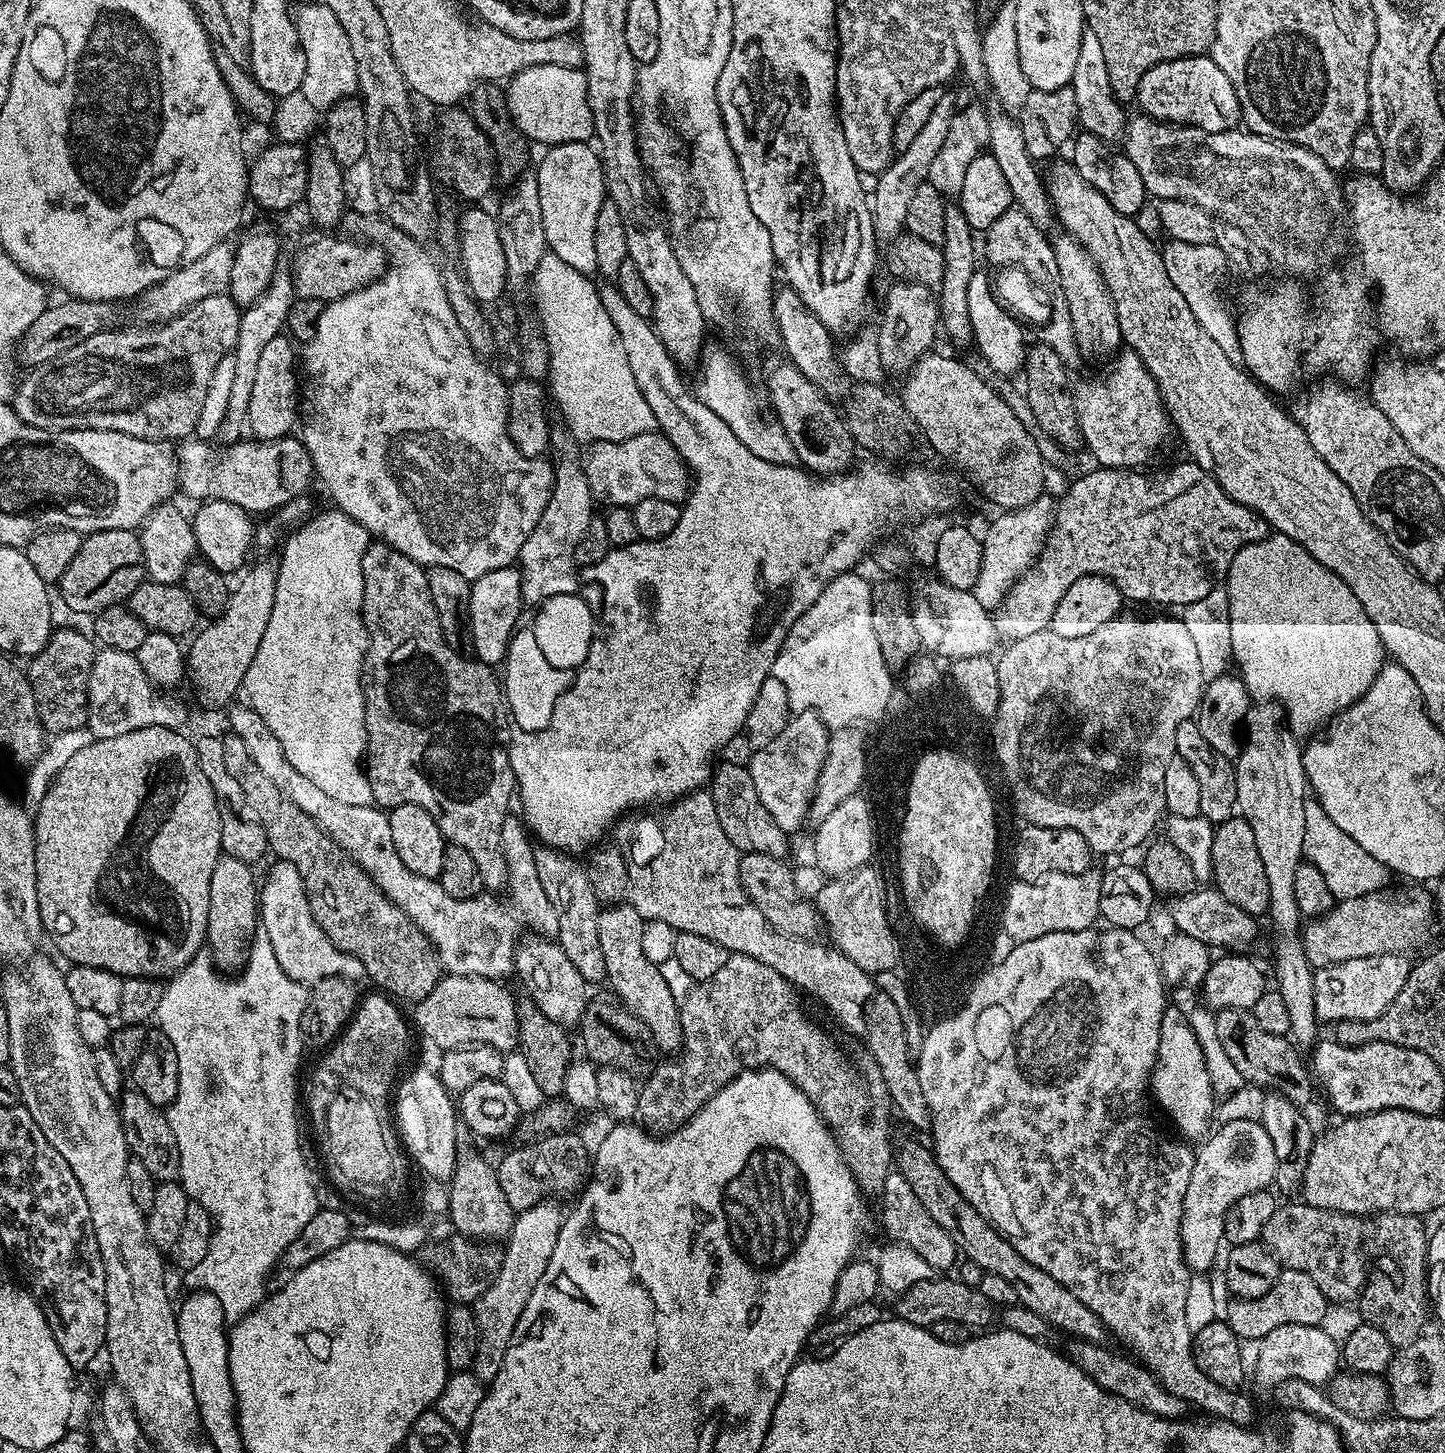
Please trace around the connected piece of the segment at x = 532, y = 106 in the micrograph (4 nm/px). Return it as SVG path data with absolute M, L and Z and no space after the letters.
M553 63L528 65L509 79L505 96L515 124L520 132L533 143L540 142L544 144L543 146L565 144L568 141L585 143L595 135L593 112L589 106L588 80L580 68L554 66Z

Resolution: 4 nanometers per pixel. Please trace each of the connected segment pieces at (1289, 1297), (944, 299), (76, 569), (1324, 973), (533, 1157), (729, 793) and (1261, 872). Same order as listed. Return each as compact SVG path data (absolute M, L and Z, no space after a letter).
M1289 1268L1281 1271L1278 1282L1274 1282L1274 1286L1270 1286L1270 1290L1262 1294L1262 1298L1232 1298L1229 1301L1228 1309L1225 1312L1223 1309L1222 1316L1241 1342L1263 1342L1266 1334L1270 1334L1270 1330L1278 1330L1278 1326L1297 1324L1310 1328L1323 1325L1324 1315L1330 1309L1329 1300L1324 1297L1322 1290L1318 1290L1314 1278L1310 1278L1310 1274Z
M948 202L944 206L944 221L946 230L944 231L944 242L942 251L944 254L944 273L942 282L938 286L938 311L940 314L940 324L942 332L948 335L948 340L952 344L973 343L972 323L970 322L970 302L968 301L968 291L970 282L977 275L976 252L978 256L978 240L975 240L974 230L970 222L966 222L966 214L962 214L959 203Z
M133 529L106 530L85 535L78 553L58 582L58 589L60 588L65 606L76 614L89 614L89 616L108 609L112 604L108 601L108 588L114 584L112 576L126 568L139 569L143 562L142 542Z
M1401 953L1347 959L1314 972L1314 1004L1317 1021L1373 1020L1378 1018L1398 996L1411 972L1411 961Z
M564 1131L548 1134L552 1136L538 1141L533 1152L528 1148L516 1148L495 1165L498 1186L502 1186L502 1194L506 1194L510 1206L518 1214L530 1210L530 1206L540 1200L549 1199L550 1194L561 1198L583 1189L590 1175L590 1148L584 1145L582 1137Z
M727 762L718 764L710 776L710 791L714 806L718 810L718 822L722 822L722 830L726 830L726 838L734 842L734 846L741 854L757 852L784 860L788 852L789 833L784 832L782 826L778 826L774 818L770 818L770 810L762 806L758 790L754 786L754 780L750 778L747 767Z
M1239 814L1226 822L1215 825L1212 847L1212 884L1226 900L1238 906L1249 915L1260 918L1267 913L1270 891L1267 885L1265 867L1254 842L1249 822Z

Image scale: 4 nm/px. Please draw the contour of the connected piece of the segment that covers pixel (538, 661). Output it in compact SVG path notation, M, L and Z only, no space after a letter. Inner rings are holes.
M531 614L523 617L522 623L512 633L512 641L508 644L508 655L502 665L502 687L510 720L520 730L545 729L550 724L550 718L554 716L554 709L559 699L563 699L563 696L571 692L571 686L580 684L581 673L584 669L590 668L594 655L594 652L590 652L590 656L586 656L582 664L576 662L564 668L554 666L540 648L536 630L527 628L532 626L532 622L534 617Z

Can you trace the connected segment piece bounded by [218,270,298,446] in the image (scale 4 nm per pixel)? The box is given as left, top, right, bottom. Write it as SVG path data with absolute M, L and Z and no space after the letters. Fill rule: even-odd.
M277 270L270 286L258 298L258 302L247 305L240 314L238 342L231 356L234 358L234 379L230 386L230 402L226 406L224 421L220 424L218 440L224 446L241 443L249 431L248 415L250 414L250 394L254 394L254 381L258 374L258 362L266 351L267 344L285 331L290 314L290 306L298 299L292 285L292 273L288 270Z

